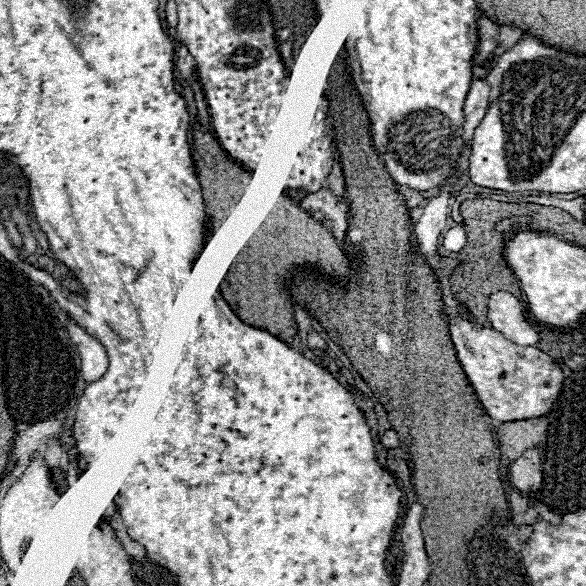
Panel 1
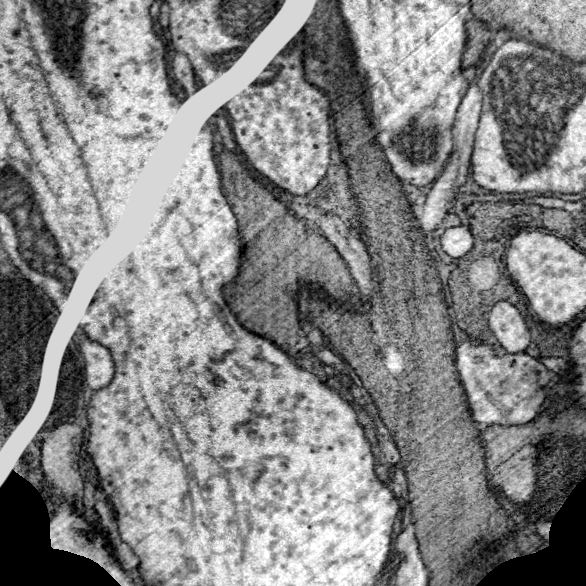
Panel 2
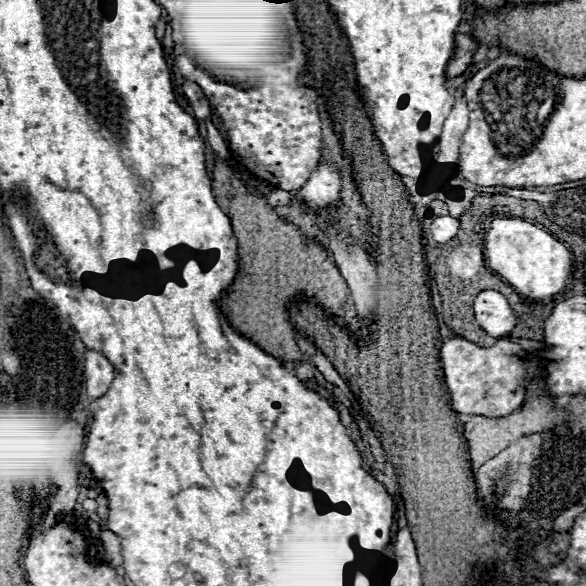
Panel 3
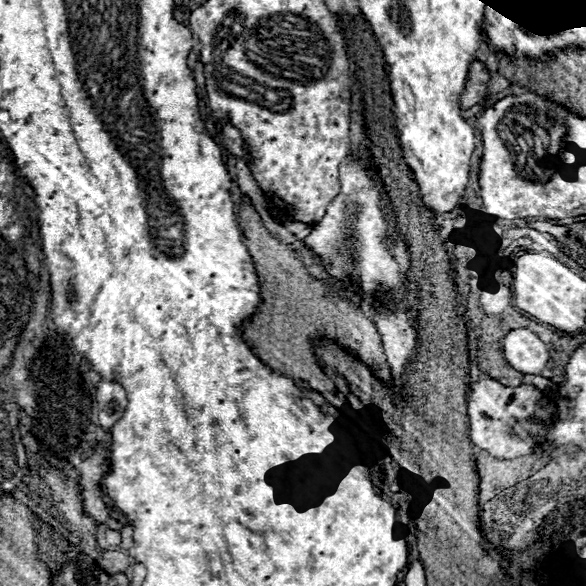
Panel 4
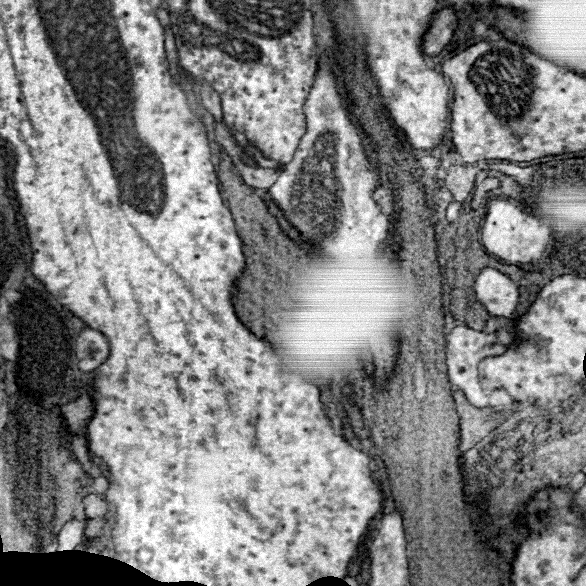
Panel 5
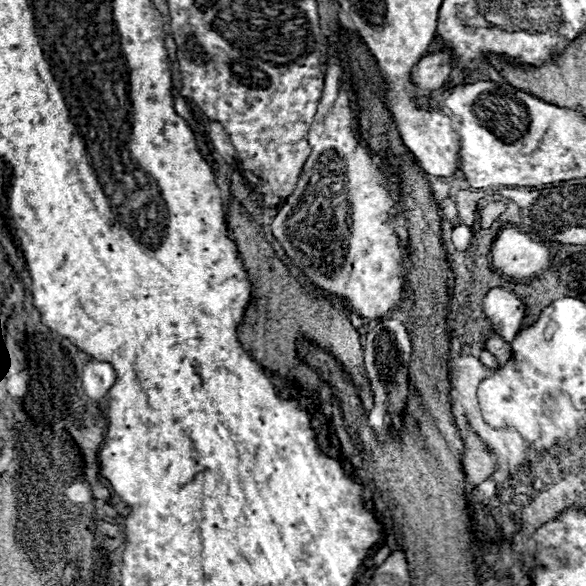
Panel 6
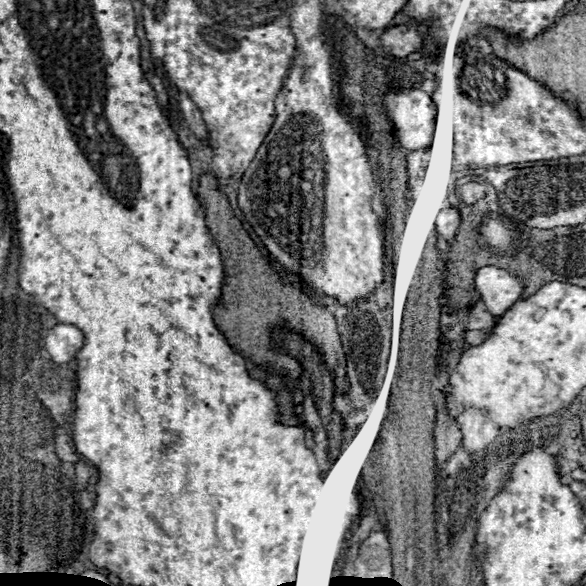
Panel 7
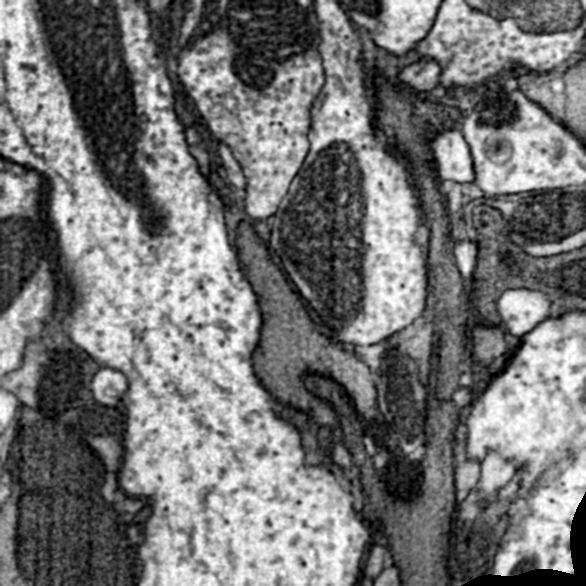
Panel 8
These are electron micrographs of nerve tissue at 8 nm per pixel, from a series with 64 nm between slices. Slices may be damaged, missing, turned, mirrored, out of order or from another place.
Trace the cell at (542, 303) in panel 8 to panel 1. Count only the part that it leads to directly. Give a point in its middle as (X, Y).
(507, 313)

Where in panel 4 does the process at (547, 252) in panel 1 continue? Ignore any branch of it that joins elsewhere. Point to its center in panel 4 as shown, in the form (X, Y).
(544, 286)

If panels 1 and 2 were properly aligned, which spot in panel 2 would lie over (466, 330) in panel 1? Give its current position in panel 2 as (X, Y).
(465, 337)

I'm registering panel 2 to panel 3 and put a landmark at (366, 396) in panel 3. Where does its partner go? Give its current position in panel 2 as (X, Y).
(382, 403)

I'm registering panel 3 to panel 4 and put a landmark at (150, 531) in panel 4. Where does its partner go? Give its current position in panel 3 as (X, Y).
(127, 501)

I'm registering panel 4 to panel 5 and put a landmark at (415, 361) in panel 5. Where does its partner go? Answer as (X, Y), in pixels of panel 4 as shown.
(443, 416)

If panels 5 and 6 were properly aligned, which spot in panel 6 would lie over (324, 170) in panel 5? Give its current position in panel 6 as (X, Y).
(327, 194)

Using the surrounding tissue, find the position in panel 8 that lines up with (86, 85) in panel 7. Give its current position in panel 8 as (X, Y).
(119, 124)

